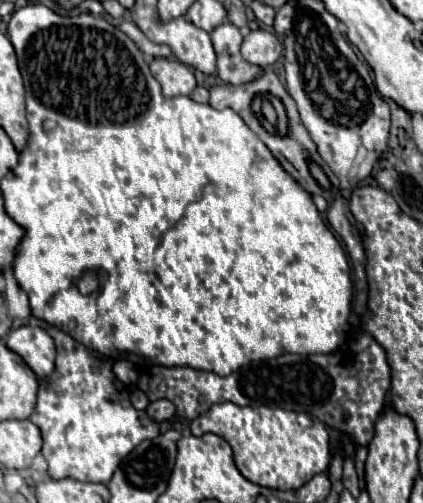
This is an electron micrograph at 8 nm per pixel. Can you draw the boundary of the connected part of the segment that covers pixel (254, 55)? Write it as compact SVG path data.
M264 29L250 31L250 35L244 37L244 43L242 43L244 59L262 69L272 67L280 59L282 51L284 51L284 45L278 39L278 35Z

